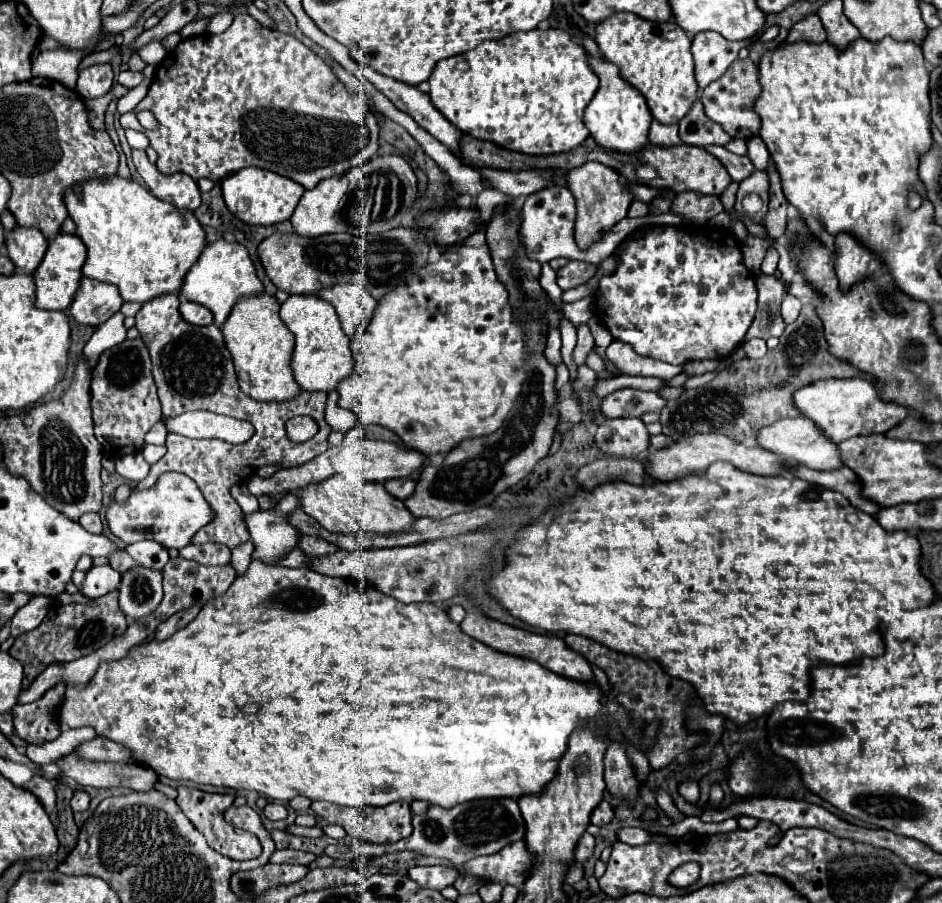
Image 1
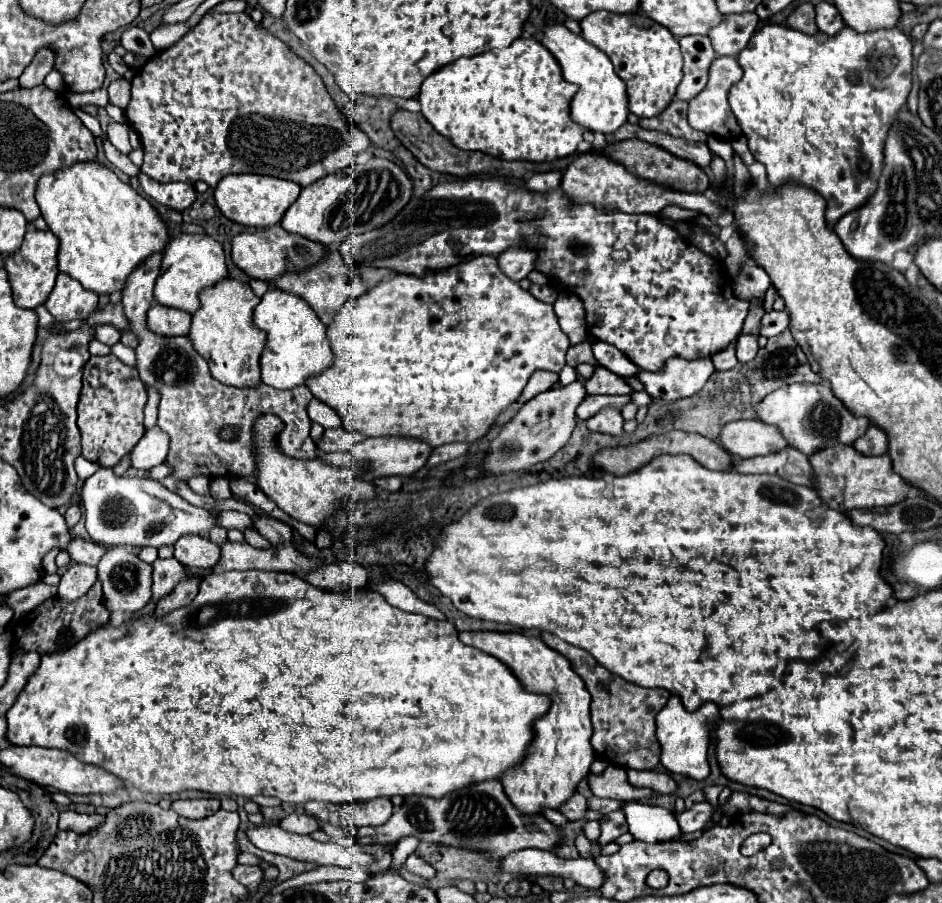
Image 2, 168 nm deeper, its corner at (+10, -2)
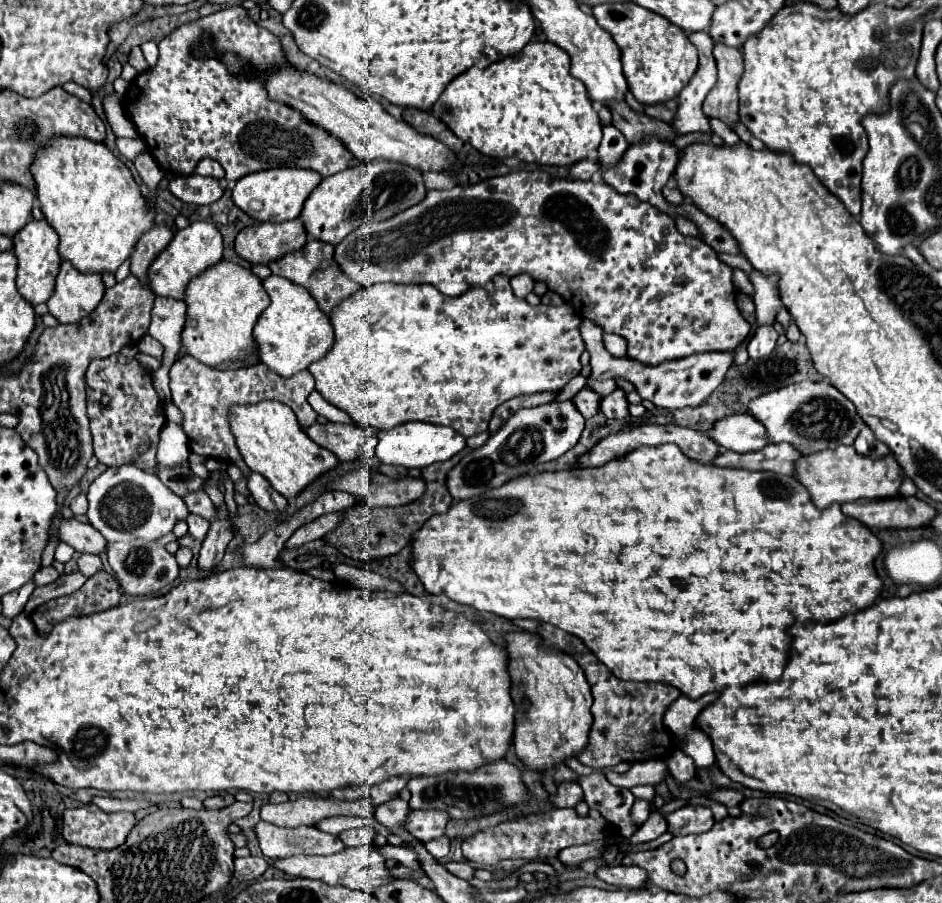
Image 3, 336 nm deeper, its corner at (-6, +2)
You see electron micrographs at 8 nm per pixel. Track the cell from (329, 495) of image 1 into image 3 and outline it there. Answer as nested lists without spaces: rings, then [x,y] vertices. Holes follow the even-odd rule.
[[[262,400],[256,404],[232,406],[228,410],[228,424],[246,466],[252,472],[262,474],[270,486],[288,500],[304,490],[304,486],[318,478],[324,470],[330,470],[338,464],[332,452],[306,440],[308,436],[304,436],[300,430],[296,414],[282,402]]]

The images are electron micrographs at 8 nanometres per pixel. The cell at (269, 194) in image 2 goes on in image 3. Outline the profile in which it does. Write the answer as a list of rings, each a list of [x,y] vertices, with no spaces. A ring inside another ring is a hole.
[[[272,168],[256,174],[246,174],[232,188],[234,204],[244,210],[248,216],[260,222],[284,222],[298,218],[302,212],[302,204],[308,194],[322,182],[322,176],[314,170],[300,168]]]

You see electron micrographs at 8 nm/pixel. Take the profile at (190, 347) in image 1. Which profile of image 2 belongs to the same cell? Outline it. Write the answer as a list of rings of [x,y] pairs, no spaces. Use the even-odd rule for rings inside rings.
[[[160,254],[150,256],[140,266],[140,270],[136,270],[136,272],[132,272],[132,276],[128,276],[128,288],[124,288],[124,292],[122,292],[122,306],[124,306],[124,314],[128,316],[128,322],[130,322],[130,332],[138,336],[136,368],[138,368],[140,380],[160,394],[158,426],[170,436],[170,450],[168,450],[168,456],[164,460],[164,464],[172,468],[170,476],[176,480],[182,480],[182,482],[188,482],[194,476],[206,476],[206,478],[256,476],[258,470],[256,470],[256,454],[254,454],[254,422],[264,414],[274,414],[284,424],[284,428],[276,436],[276,448],[280,448],[282,454],[286,454],[288,458],[308,458],[308,460],[318,458],[318,448],[316,448],[314,440],[310,438],[312,420],[308,418],[308,412],[306,412],[308,402],[314,398],[314,394],[310,392],[308,386],[292,388],[288,392],[276,390],[276,388],[266,386],[266,384],[262,384],[256,390],[240,390],[240,388],[224,386],[212,378],[210,368],[208,368],[208,360],[196,352],[196,348],[188,336],[160,336],[160,334],[150,330],[148,310],[154,306],[154,286],[156,286],[156,280],[160,276],[160,264],[162,264]],[[222,426],[238,426],[240,428],[238,438],[232,442],[220,440],[218,430]]]

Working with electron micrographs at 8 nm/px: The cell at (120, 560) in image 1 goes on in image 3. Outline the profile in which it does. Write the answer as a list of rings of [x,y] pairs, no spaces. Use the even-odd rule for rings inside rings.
[[[58,518],[52,520],[50,524],[50,534],[56,532],[60,542],[70,544],[76,552],[92,552],[98,554],[106,548],[106,540],[100,536],[100,532],[96,532],[90,524],[82,524],[74,518],[66,520],[66,518]]]

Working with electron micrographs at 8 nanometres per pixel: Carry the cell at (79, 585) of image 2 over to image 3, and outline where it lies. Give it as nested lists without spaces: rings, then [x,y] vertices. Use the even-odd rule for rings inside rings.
[[[80,554],[76,562],[78,562],[80,572],[84,572],[84,576],[92,576],[94,572],[102,570],[102,562],[100,562],[100,558],[94,556],[94,554]]]

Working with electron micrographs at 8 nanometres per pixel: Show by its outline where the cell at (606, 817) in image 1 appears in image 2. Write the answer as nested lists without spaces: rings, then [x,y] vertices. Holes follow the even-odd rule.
[[[582,794],[572,796],[572,800],[568,800],[568,804],[564,804],[564,808],[560,808],[560,812],[572,822],[572,820],[582,820],[586,818],[588,812],[588,800]]]

